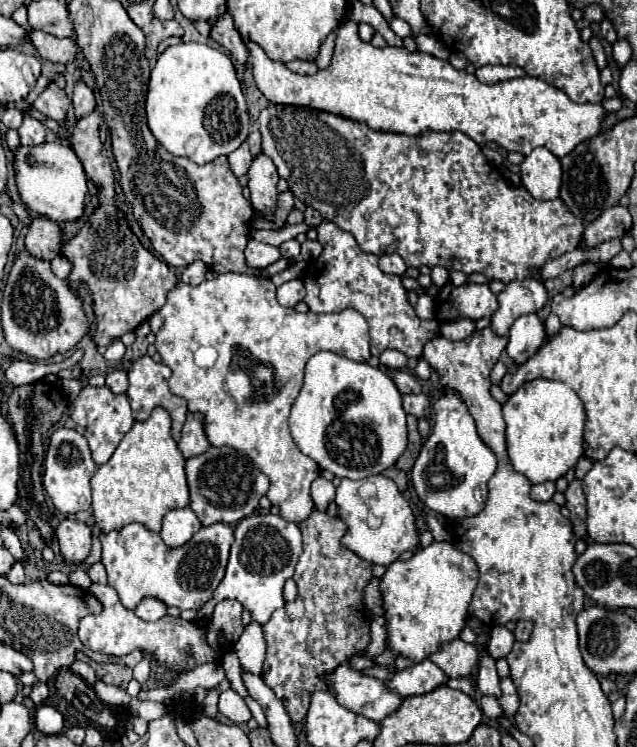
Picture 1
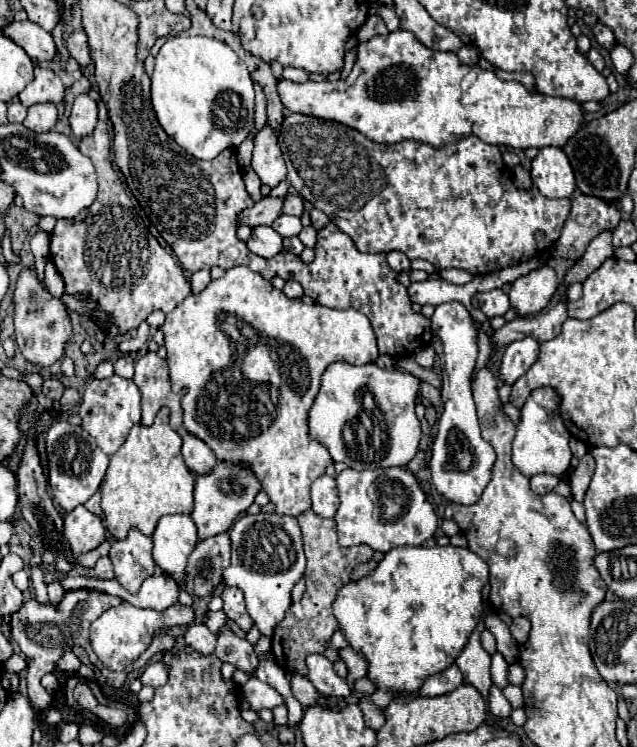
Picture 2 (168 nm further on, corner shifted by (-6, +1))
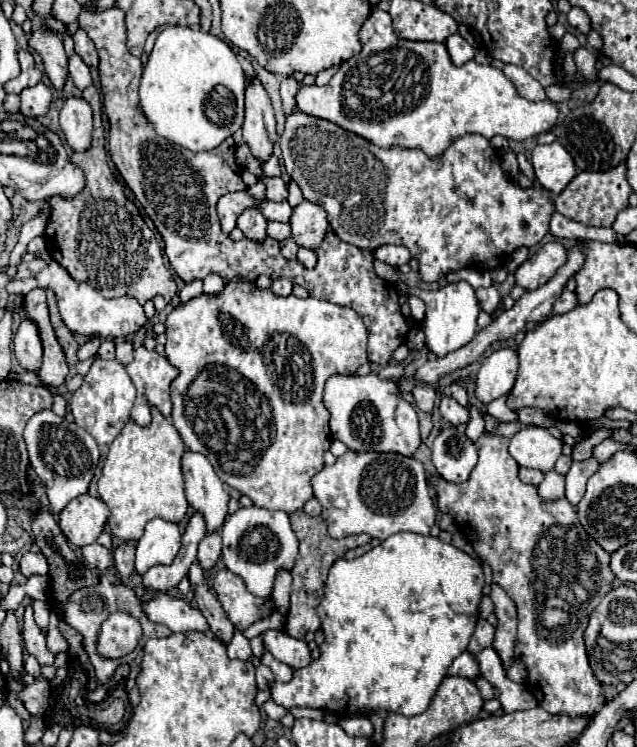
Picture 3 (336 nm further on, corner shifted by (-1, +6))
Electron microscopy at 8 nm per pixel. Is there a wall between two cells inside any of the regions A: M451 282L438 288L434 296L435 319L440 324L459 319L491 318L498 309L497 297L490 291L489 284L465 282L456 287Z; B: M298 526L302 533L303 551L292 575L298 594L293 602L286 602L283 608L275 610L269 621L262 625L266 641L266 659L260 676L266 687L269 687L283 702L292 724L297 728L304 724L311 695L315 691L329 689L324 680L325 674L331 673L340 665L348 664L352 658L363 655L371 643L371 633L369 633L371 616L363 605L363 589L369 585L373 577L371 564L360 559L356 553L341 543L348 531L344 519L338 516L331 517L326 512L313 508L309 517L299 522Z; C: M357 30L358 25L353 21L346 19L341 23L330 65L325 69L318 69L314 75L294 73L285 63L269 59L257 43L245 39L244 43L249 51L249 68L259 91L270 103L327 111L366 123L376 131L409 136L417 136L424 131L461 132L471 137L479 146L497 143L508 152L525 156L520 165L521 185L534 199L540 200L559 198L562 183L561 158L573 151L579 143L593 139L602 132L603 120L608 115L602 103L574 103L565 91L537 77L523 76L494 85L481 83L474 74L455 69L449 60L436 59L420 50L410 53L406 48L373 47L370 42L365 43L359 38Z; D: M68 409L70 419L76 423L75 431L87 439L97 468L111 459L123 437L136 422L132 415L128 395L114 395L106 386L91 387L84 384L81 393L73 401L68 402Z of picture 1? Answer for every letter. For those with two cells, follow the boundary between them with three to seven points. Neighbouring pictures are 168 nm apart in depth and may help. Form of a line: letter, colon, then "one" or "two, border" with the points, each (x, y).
A: one
B: one
C: two, border (525, 156), (533, 148), (544, 145), (559, 160)
D: one

